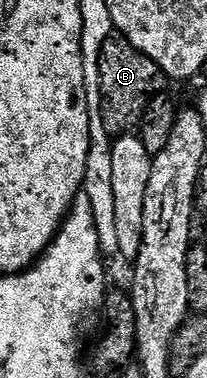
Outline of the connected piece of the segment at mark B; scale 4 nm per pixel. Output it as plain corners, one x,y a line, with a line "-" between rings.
120,35
111,36
107,43
103,43
97,75
101,87
101,118
110,135
129,135
140,130
141,120
151,99
167,85
163,70

